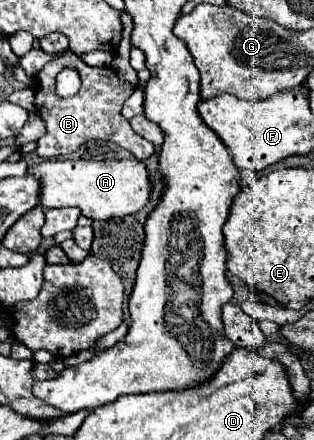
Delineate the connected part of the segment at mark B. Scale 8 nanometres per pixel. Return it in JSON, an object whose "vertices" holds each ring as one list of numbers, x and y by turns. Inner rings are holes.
{"vertices":[[68,54,68,58,58,58,56,62,50,62,42,70,38,70,34,80,38,84,34,104,48,126,48,132,38,140,36,154,40,158,56,158,56,156,70,154,70,152,78,150,84,142,94,140,94,138,110,140,110,142,130,150,138,160,148,160,154,154,154,144,144,140,140,134,136,134,132,130,130,122,122,116,122,104,134,92,134,86,130,82,122,80,112,68,86,66,84,62,80,62,80,58,76,58,74,54],[64,68,76,68,80,74,80,80,82,80,82,88,78,90,76,96,70,96,70,98,60,98,56,94,56,76]]}

